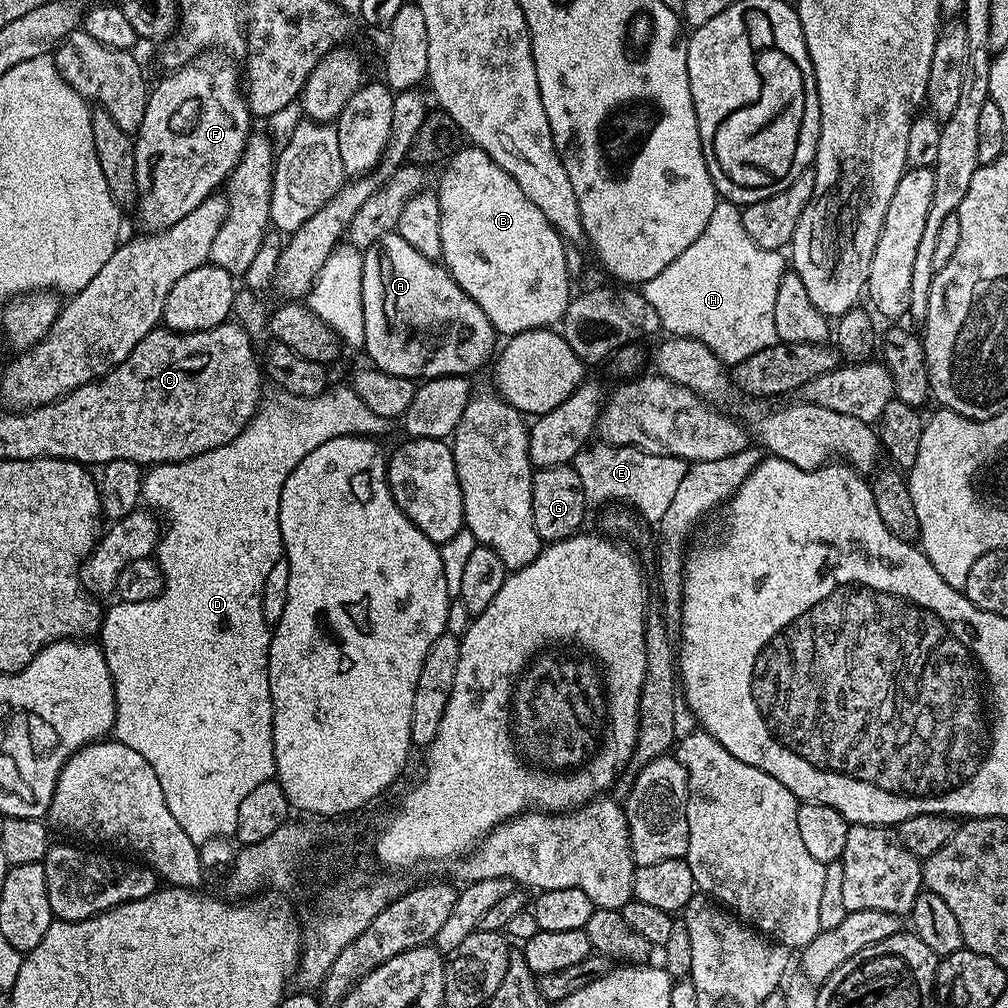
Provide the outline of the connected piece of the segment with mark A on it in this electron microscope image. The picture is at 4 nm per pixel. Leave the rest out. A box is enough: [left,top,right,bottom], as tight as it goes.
[362,234,498,382]

